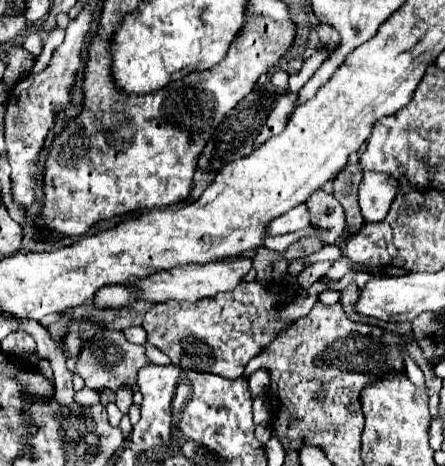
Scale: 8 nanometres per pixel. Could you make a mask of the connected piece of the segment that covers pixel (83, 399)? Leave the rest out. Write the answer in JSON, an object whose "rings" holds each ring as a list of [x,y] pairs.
{"rings":[[[90,388],[78,390],[78,392],[74,394],[74,400],[78,400],[78,402],[84,404],[84,406],[90,406],[90,404],[94,404],[94,402],[100,402],[100,400],[98,400],[98,392],[96,392],[96,390],[90,390]]]}

